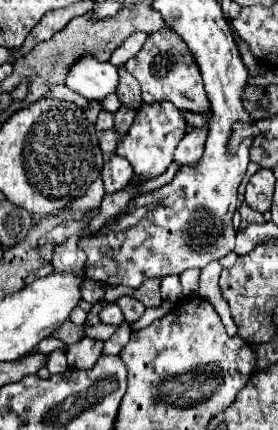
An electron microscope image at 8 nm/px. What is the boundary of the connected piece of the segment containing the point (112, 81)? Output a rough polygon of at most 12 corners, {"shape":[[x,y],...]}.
{"shape":[[91,55],[69,67],[65,85],[77,95],[105,99],[117,87],[117,67]]}

